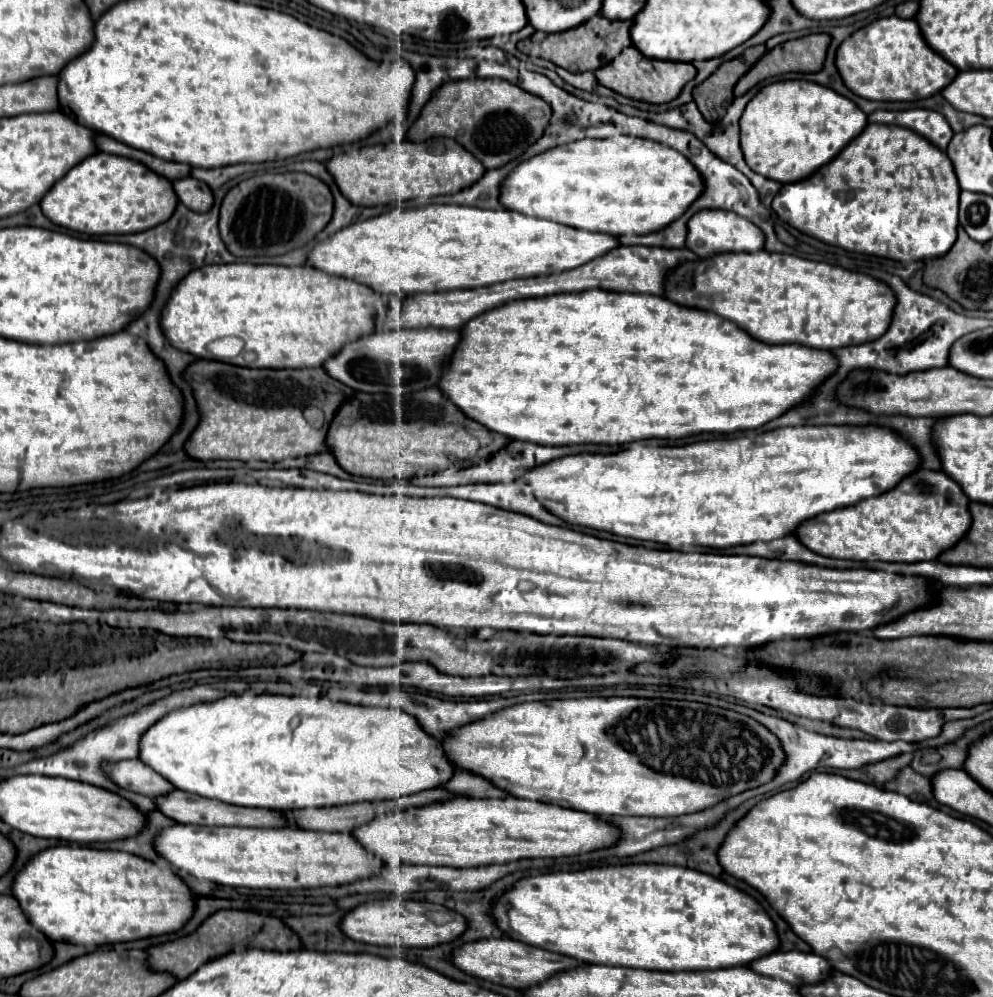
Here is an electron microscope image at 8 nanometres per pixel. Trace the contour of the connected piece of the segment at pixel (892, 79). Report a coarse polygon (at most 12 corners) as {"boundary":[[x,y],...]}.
{"boundary":[[873,20],[837,48],[867,100],[927,98],[957,74],[915,20]]}

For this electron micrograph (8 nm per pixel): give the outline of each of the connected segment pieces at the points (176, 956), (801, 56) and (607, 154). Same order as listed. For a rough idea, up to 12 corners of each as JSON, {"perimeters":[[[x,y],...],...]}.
{"perimeters":[[[219,910],[195,934],[149,948],[183,980],[231,944],[303,948],[275,916]],[[827,34],[775,46],[735,84],[735,96],[769,76],[819,72]],[[577,140],[521,162],[501,202],[651,234],[703,194],[653,140]]]}

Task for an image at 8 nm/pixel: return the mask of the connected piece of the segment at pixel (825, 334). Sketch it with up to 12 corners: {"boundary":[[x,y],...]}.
{"boundary":[[789,254],[685,262],[665,298],[767,344],[881,338],[895,292]]}

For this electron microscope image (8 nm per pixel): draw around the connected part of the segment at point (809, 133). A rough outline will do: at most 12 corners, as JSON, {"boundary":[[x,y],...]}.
{"boundary":[[773,82],[741,116],[753,172],[793,184],[867,114],[831,88]]}

